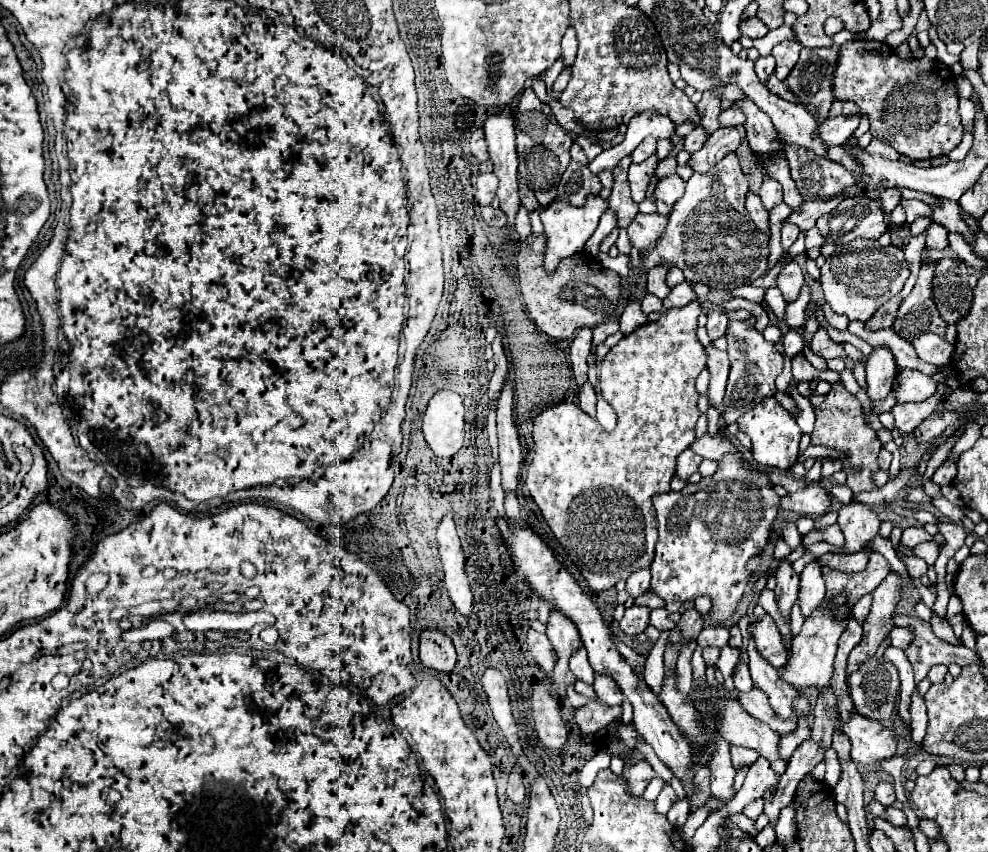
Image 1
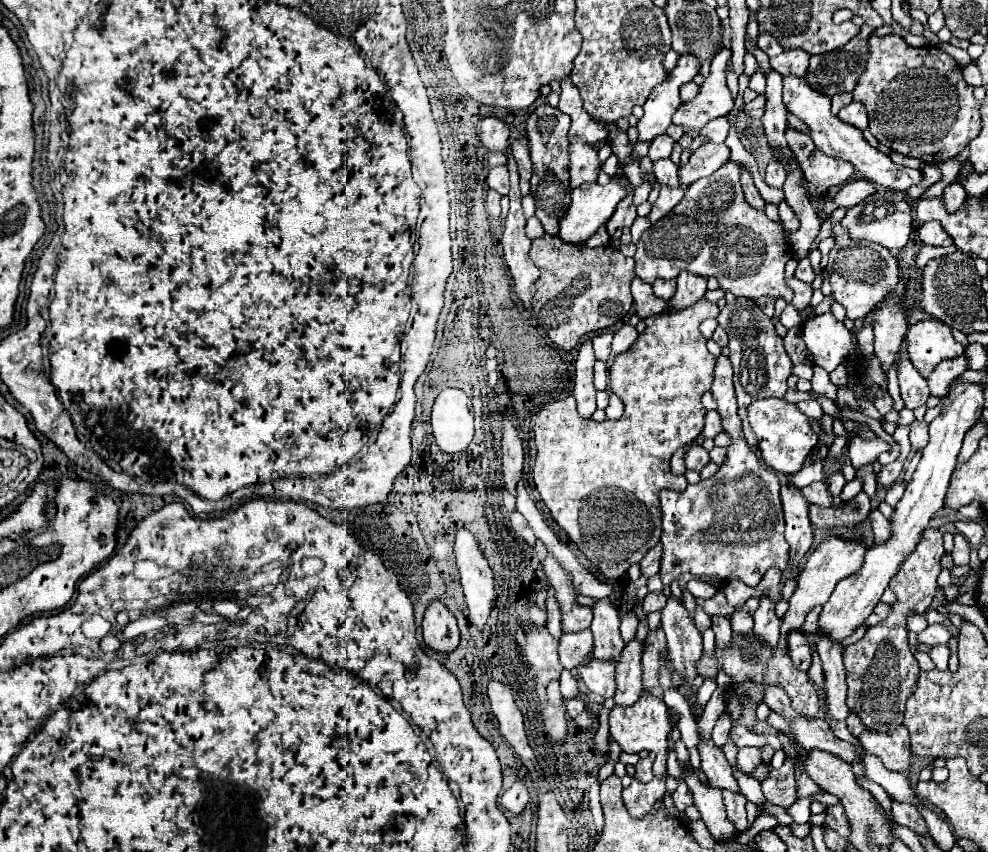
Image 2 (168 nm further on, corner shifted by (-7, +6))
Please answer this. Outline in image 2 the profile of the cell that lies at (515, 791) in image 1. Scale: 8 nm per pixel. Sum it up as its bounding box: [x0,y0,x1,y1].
[500,780,530,816]

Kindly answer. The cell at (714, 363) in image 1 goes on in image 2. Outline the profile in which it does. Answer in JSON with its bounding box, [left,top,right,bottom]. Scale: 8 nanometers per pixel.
[660,356,790,586]

